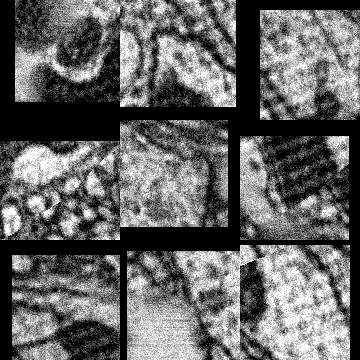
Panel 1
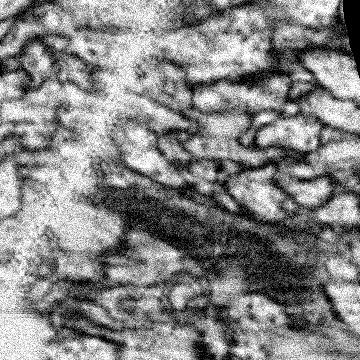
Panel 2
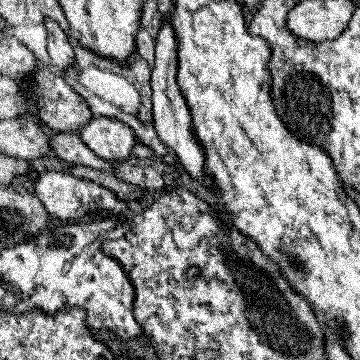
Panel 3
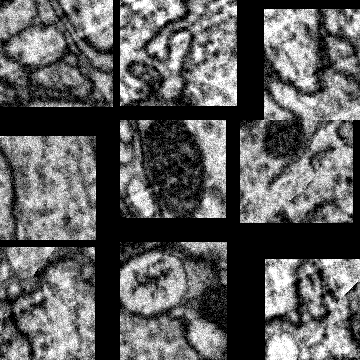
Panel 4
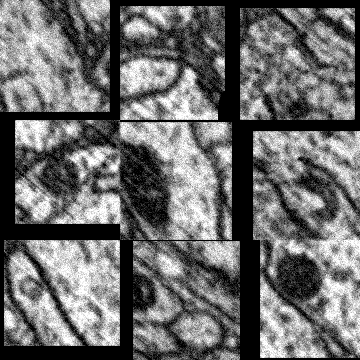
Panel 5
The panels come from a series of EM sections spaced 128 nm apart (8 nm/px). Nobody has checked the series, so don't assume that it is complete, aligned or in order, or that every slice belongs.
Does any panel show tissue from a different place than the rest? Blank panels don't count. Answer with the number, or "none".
2

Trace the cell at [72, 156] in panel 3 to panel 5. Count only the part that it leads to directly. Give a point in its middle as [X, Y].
[156, 340]

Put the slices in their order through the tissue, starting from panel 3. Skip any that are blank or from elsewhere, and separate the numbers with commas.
3, 5, 4, 1

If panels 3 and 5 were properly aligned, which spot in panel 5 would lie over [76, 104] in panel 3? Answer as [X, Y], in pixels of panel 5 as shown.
[177, 298]

